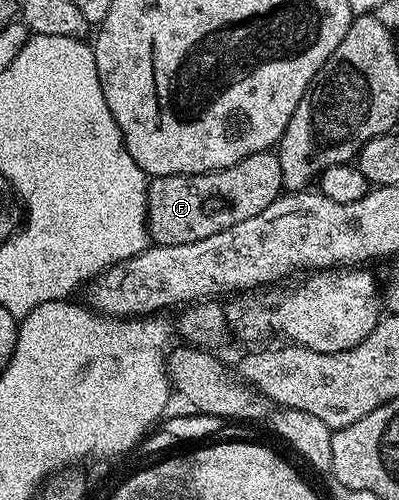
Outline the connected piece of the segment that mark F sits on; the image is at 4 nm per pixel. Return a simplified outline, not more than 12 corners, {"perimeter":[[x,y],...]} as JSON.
{"perimeter":[[274,150],[146,186],[154,244],[184,246],[283,195]]}

